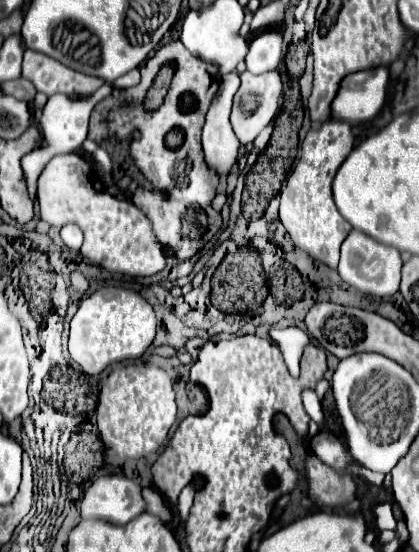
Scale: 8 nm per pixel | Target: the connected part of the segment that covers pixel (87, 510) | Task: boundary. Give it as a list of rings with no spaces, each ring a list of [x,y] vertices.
[[[126,475],[98,477],[80,503],[82,519],[100,519],[112,525],[126,525],[138,513],[146,513],[142,487]]]

